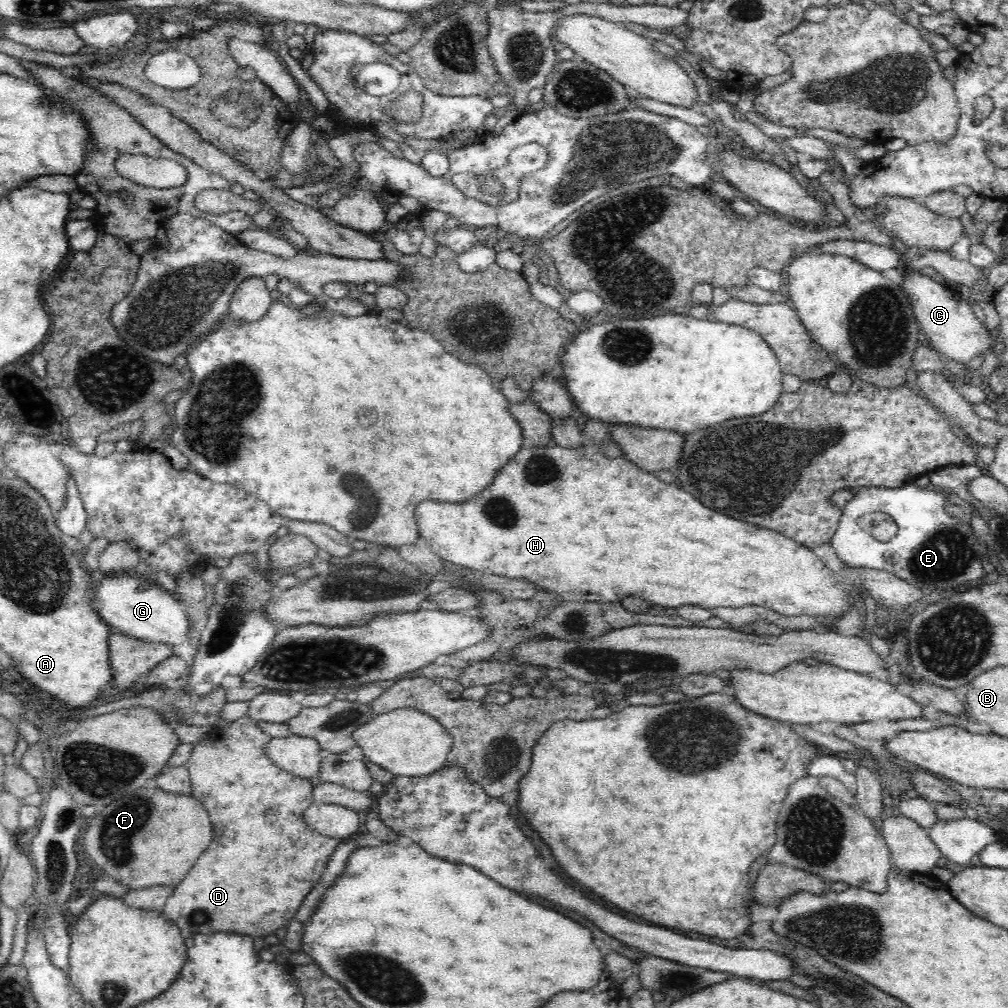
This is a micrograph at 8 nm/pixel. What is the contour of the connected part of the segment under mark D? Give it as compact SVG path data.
M247 714L224 728L212 724L206 739L195 746L188 759L191 794L209 813L213 840L194 869L174 888L163 908L162 913L176 922L184 939L189 934L214 932L242 933L263 939L274 935L278 928L286 928L306 896L318 886L316 881L323 878L333 860L332 854L343 841L313 830L306 823L305 813L315 802L314 784L280 767L266 753L266 746L272 740L274 736L264 732L258 720Z

